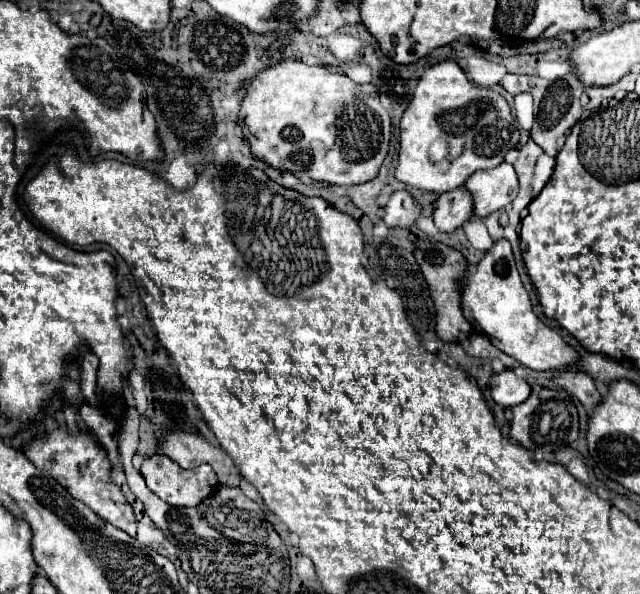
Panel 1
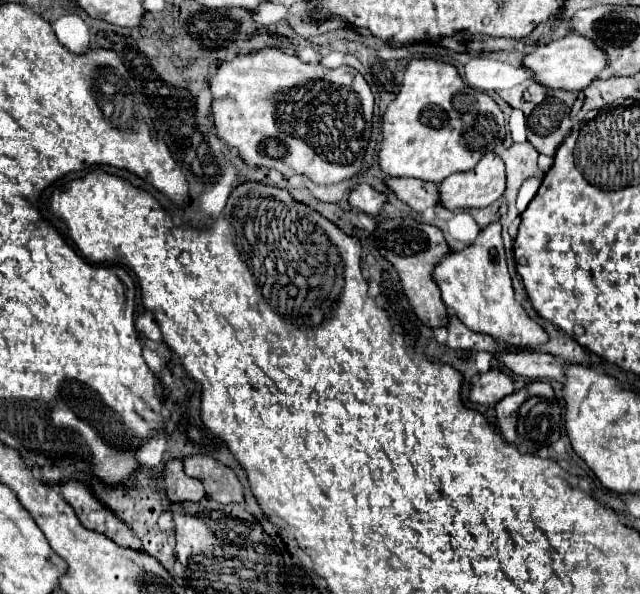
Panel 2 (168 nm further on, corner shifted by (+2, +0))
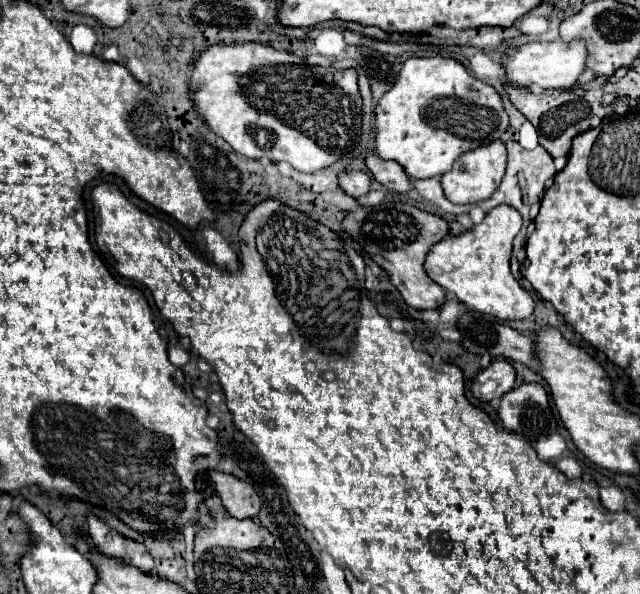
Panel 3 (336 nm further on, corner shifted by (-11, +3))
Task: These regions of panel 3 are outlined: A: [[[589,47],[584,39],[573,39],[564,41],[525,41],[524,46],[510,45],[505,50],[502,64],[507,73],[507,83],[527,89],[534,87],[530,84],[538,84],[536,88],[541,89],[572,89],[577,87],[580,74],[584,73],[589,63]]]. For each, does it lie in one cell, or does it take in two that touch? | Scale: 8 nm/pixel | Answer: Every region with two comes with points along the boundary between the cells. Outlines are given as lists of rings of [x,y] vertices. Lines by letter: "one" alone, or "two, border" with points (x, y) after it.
A: one

